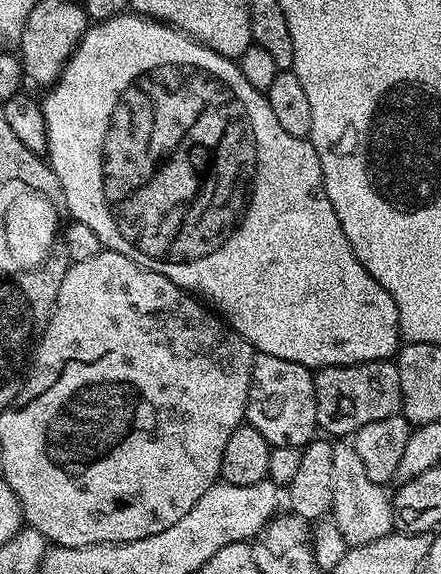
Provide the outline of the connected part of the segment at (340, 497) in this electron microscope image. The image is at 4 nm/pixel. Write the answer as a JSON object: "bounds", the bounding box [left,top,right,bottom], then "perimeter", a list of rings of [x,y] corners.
{"bounds":[331,443,394,548],"perimeter":[[[337,443],[331,455],[332,475],[335,475],[335,495],[331,520],[337,524],[348,548],[362,546],[394,532],[393,503],[386,486],[371,483],[367,470],[351,443]]]}

